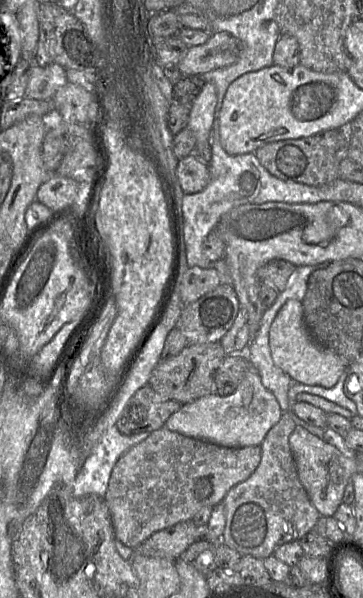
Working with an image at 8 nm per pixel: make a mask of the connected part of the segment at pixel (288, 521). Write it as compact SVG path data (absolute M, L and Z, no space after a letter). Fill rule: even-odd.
M283 412L280 420L268 431L260 445L261 461L255 471L248 479L233 486L222 501L226 524L221 542L237 551L241 556L250 555L258 559L266 559L273 555L278 546L303 538L314 528L321 517L299 479L290 449L289 438L295 427L294 420Z

